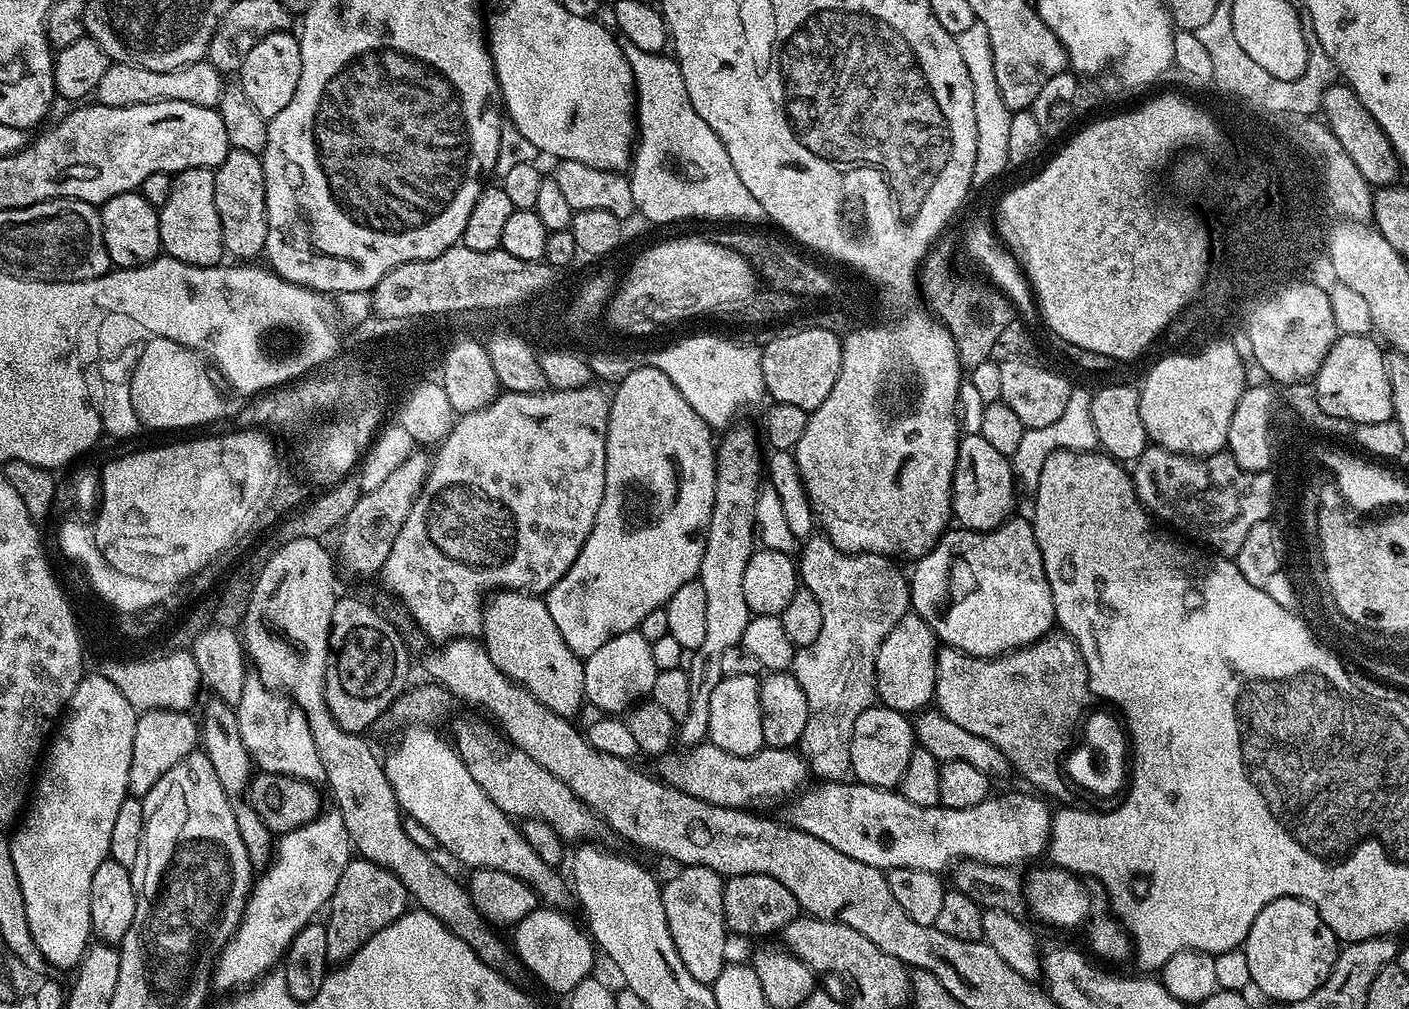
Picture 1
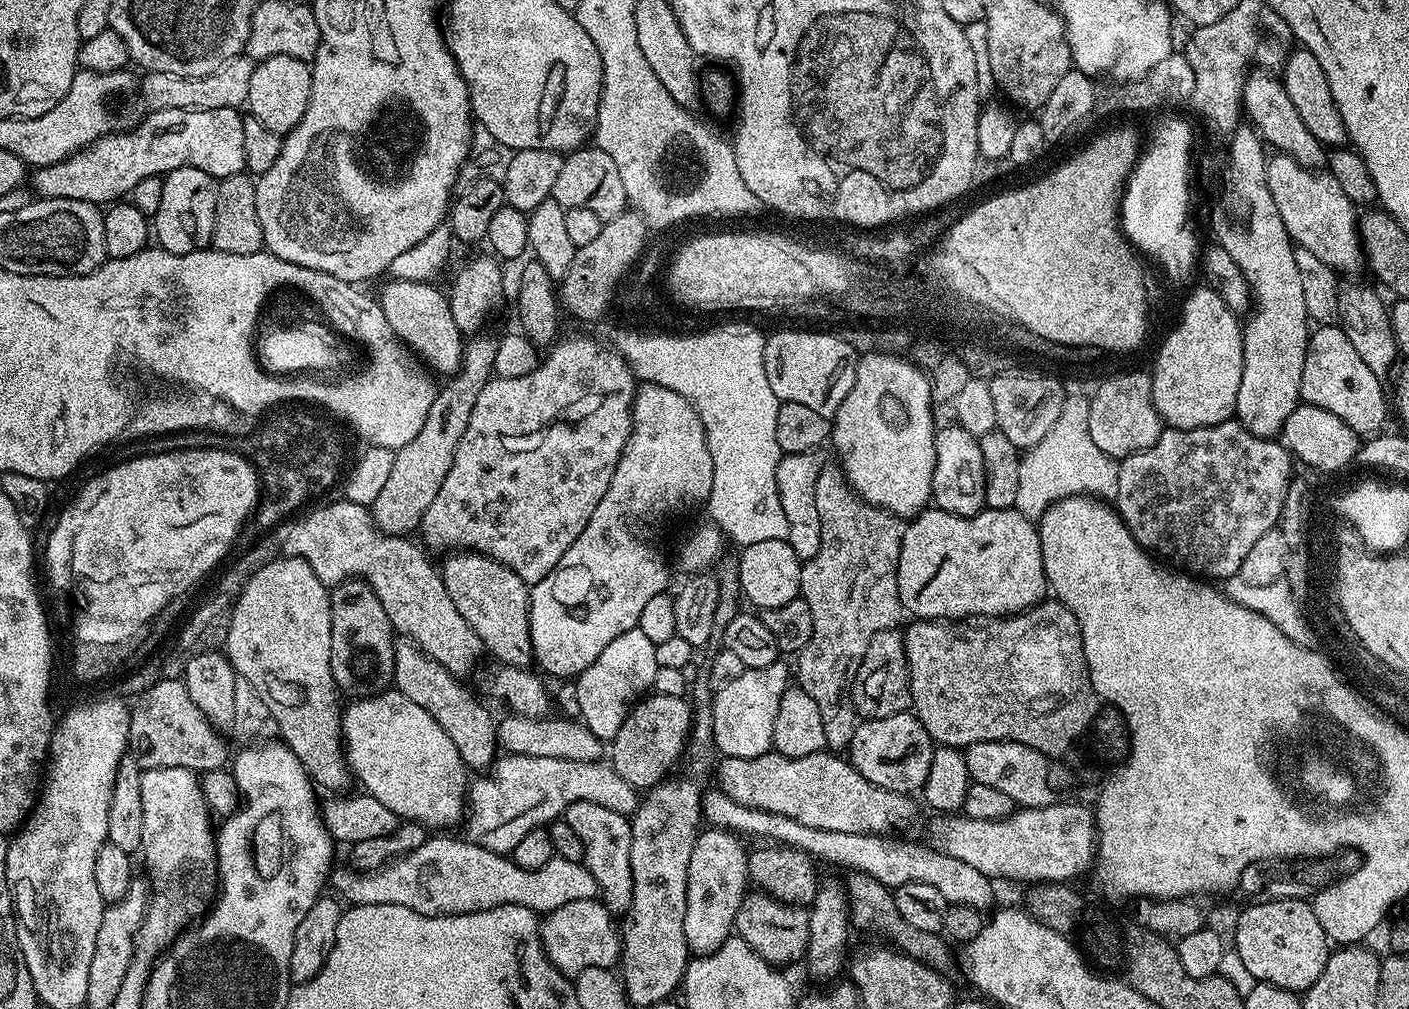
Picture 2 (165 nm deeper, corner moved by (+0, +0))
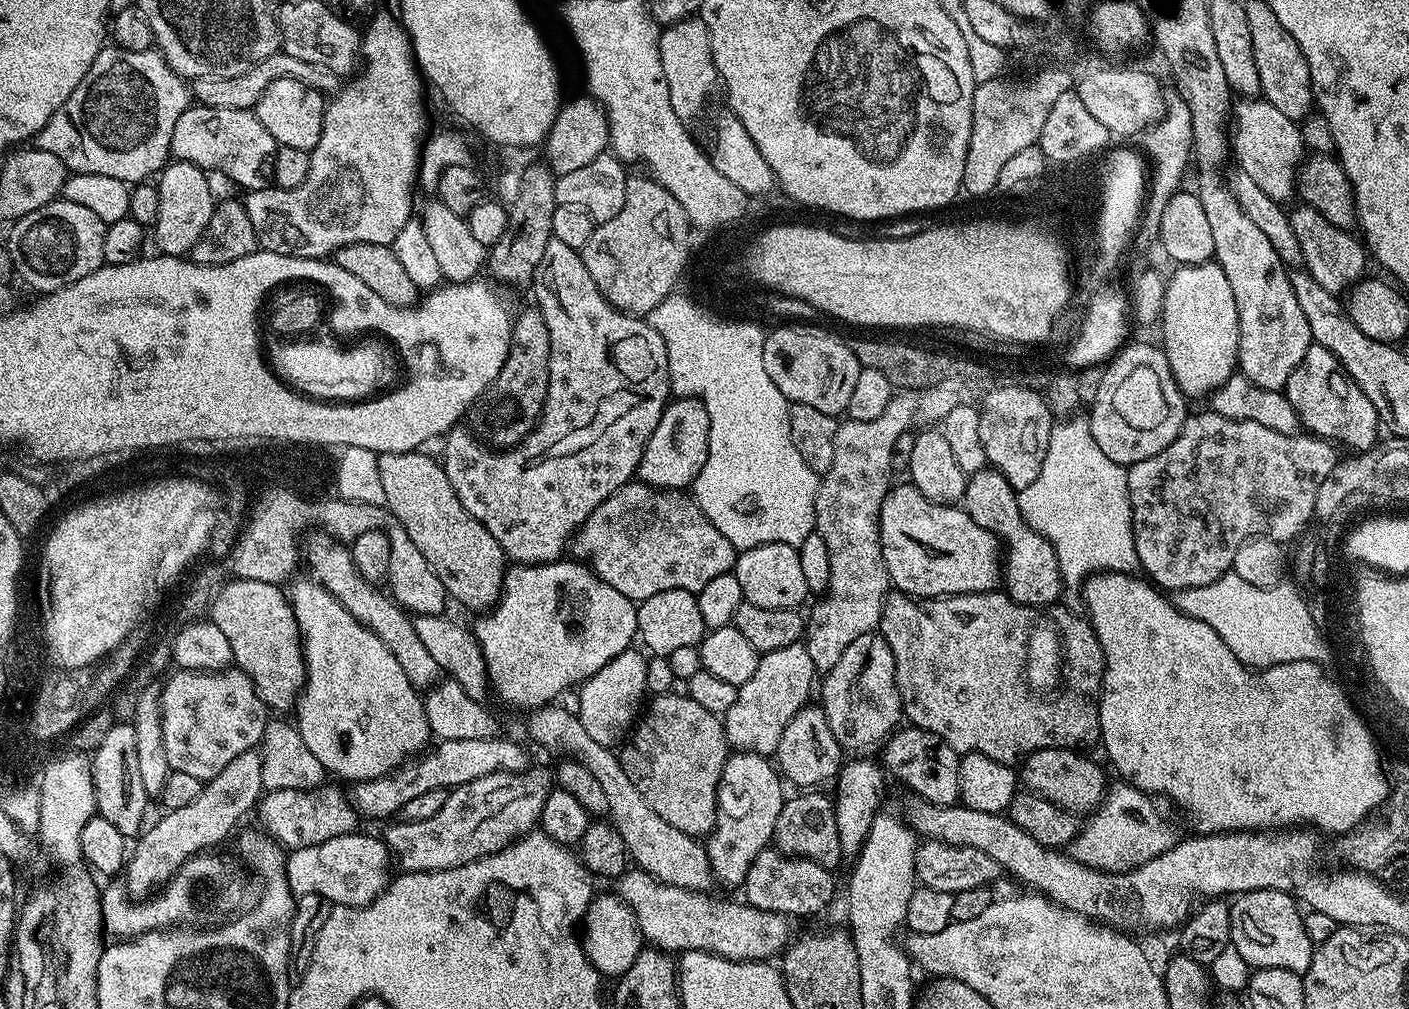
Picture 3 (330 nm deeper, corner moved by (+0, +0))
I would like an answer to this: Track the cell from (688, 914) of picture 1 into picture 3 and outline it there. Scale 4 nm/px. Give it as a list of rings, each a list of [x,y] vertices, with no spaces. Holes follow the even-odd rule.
[[[739,750],[729,755],[716,791],[716,826],[706,840],[708,861],[719,883],[743,885],[750,862],[773,843],[774,826],[786,799],[783,787],[777,765],[769,757]]]

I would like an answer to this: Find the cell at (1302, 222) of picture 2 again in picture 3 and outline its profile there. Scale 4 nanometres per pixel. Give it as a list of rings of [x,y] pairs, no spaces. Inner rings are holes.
[[[1240,98],[1230,113],[1230,152],[1238,163],[1239,171],[1250,174],[1257,186],[1262,186],[1270,198],[1287,202],[1294,196],[1297,171],[1305,159],[1306,145],[1299,123],[1263,98]]]

